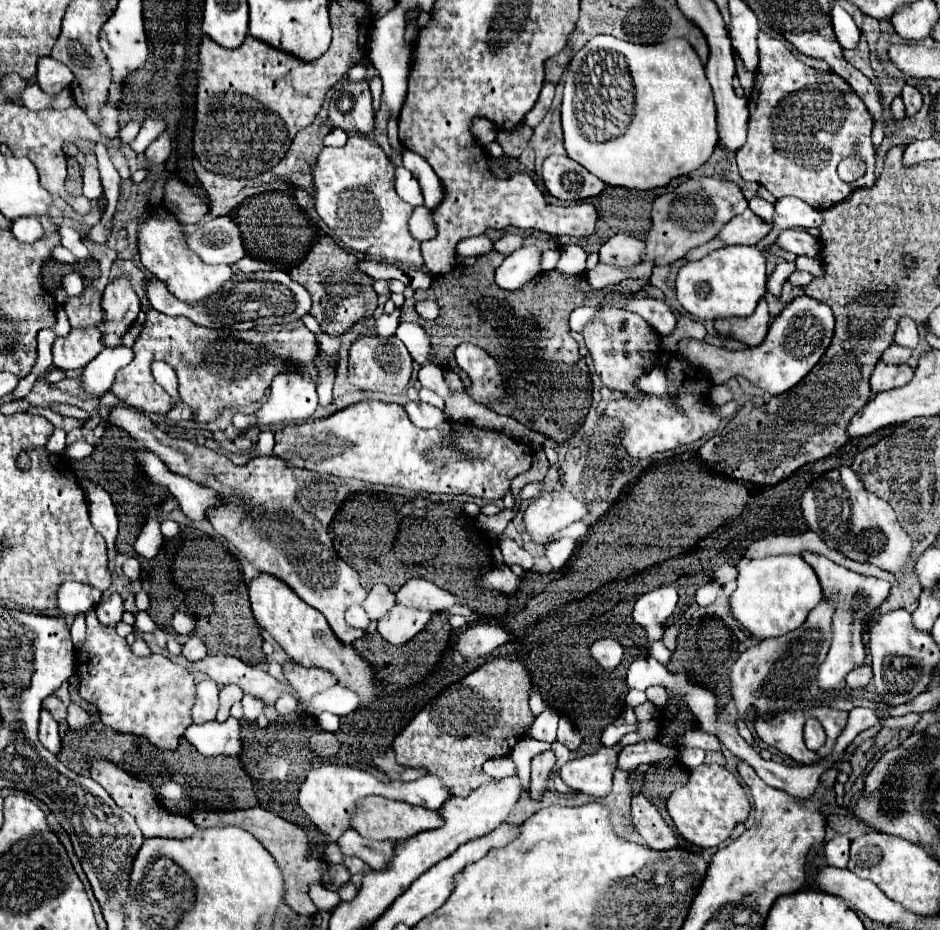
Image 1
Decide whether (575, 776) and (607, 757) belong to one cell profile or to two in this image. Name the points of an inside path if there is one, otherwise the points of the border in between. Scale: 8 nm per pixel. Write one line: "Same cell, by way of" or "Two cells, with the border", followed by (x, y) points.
Same cell, by way of (590, 761)

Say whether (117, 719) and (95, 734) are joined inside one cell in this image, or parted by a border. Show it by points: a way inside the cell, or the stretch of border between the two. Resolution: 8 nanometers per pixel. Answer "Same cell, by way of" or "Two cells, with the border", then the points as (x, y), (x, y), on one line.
Two cells, with the border (80, 697), (88, 705), (93, 705), (96, 708), (99, 718), (105, 726), (110, 726), (113, 730), (120, 733), (144, 736), (150, 742)

